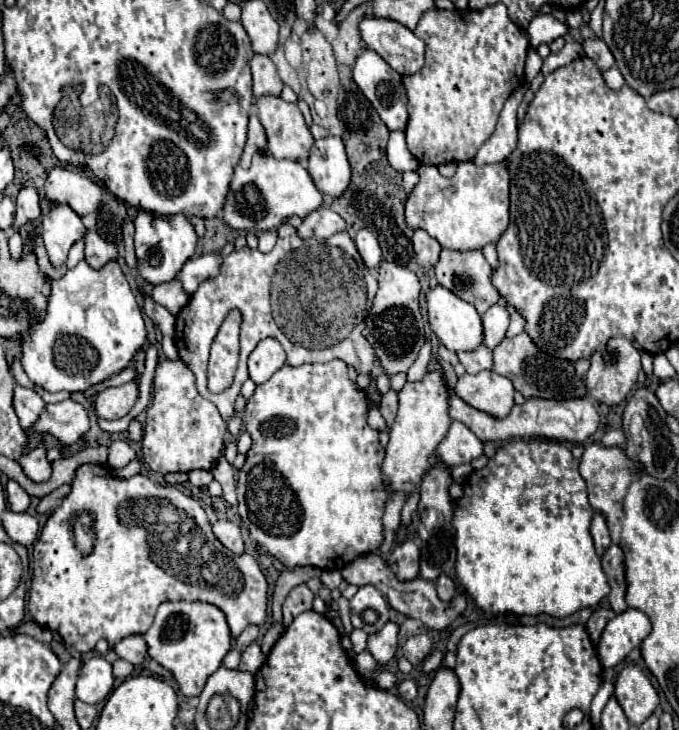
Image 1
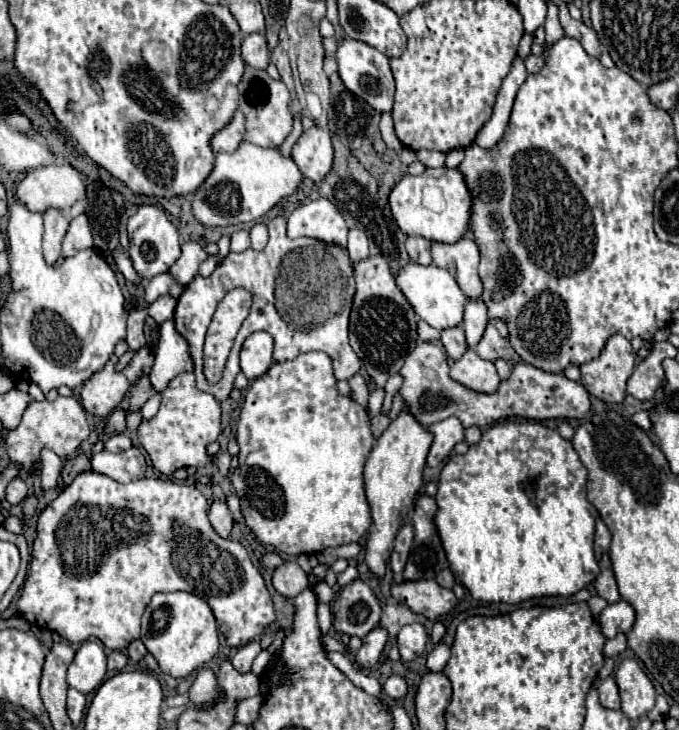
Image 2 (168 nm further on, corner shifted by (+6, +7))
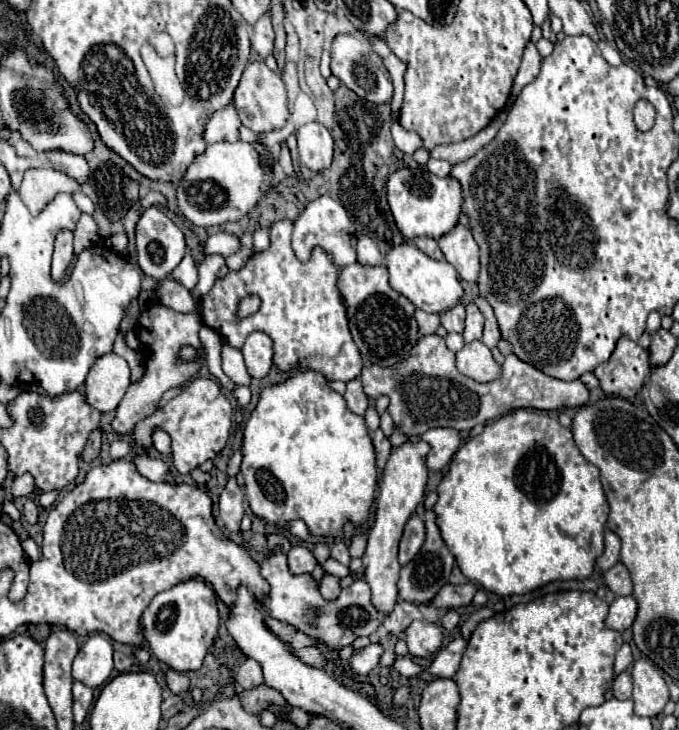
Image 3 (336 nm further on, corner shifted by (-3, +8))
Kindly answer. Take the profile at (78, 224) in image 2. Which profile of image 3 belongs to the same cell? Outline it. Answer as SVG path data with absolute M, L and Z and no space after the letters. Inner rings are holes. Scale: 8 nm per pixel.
M81 214L81 220L77 222L77 228L75 228L75 254L93 246L93 242L99 242L99 228L93 216Z

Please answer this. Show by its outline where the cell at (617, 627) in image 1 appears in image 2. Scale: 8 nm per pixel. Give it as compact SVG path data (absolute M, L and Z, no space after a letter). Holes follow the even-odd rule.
M618 601L608 605L600 615L598 615L602 633L608 639L614 639L618 633L628 633L630 627L634 625L634 609L626 601Z

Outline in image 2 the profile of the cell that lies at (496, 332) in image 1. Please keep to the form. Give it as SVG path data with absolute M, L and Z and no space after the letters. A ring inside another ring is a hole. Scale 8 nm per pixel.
M468 301L464 305L464 331L466 331L466 343L470 347L476 347L484 329L486 329L486 321L488 321L488 313L486 313L486 305L482 301Z

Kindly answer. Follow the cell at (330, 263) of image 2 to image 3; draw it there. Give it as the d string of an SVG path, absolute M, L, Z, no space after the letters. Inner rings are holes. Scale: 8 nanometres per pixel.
M279 220L271 226L271 246L253 254L239 270L229 270L223 278L217 278L215 286L201 298L199 316L205 326L215 330L227 340L231 348L241 348L251 332L265 332L275 342L273 362L279 370L303 370L307 364L319 372L317 362L323 364L321 374L329 380L349 382L363 370L361 354L351 338L347 308L343 304L337 278L341 268L333 264L323 248L313 248L311 258L301 262L291 248L293 224ZM247 294L259 294L261 308L251 318L239 322L235 318L239 298Z

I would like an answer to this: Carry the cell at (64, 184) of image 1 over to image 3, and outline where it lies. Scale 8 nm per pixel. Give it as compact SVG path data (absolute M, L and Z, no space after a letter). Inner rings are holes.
M27 170L19 188L19 196L31 214L39 214L57 194L73 194L81 184L59 170Z

